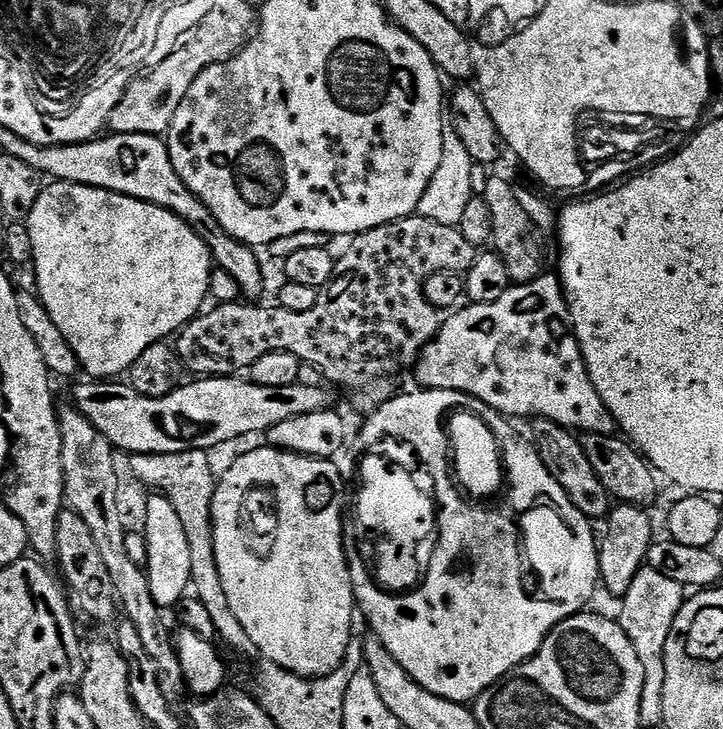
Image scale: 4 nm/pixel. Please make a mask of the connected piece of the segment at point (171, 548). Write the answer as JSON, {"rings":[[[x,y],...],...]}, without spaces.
{"rings":[[[152,494],[146,504],[146,562],[144,561],[152,598],[158,607],[173,609],[189,591],[192,583],[192,557],[189,535],[174,508],[163,494]]]}

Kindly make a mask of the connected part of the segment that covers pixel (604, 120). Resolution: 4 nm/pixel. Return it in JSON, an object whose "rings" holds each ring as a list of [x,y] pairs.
{"rings":[[[601,103],[581,110],[576,120],[576,157],[589,184],[606,184],[610,180],[632,182],[652,172],[656,162],[668,162],[668,152],[686,143],[686,130],[680,120],[653,112],[614,110]]]}

